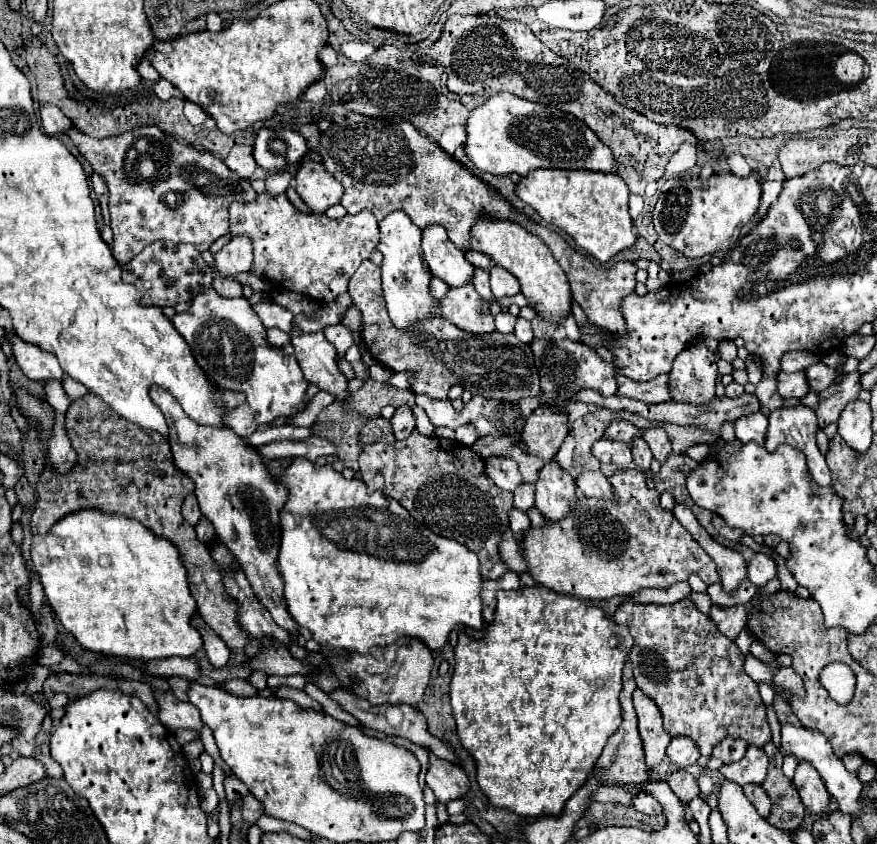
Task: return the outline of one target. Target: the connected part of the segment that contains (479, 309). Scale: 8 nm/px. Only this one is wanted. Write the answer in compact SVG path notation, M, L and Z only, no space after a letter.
M466 283L466 287L450 287L440 303L442 317L464 331L492 333L496 329L490 303L476 293L474 283Z

